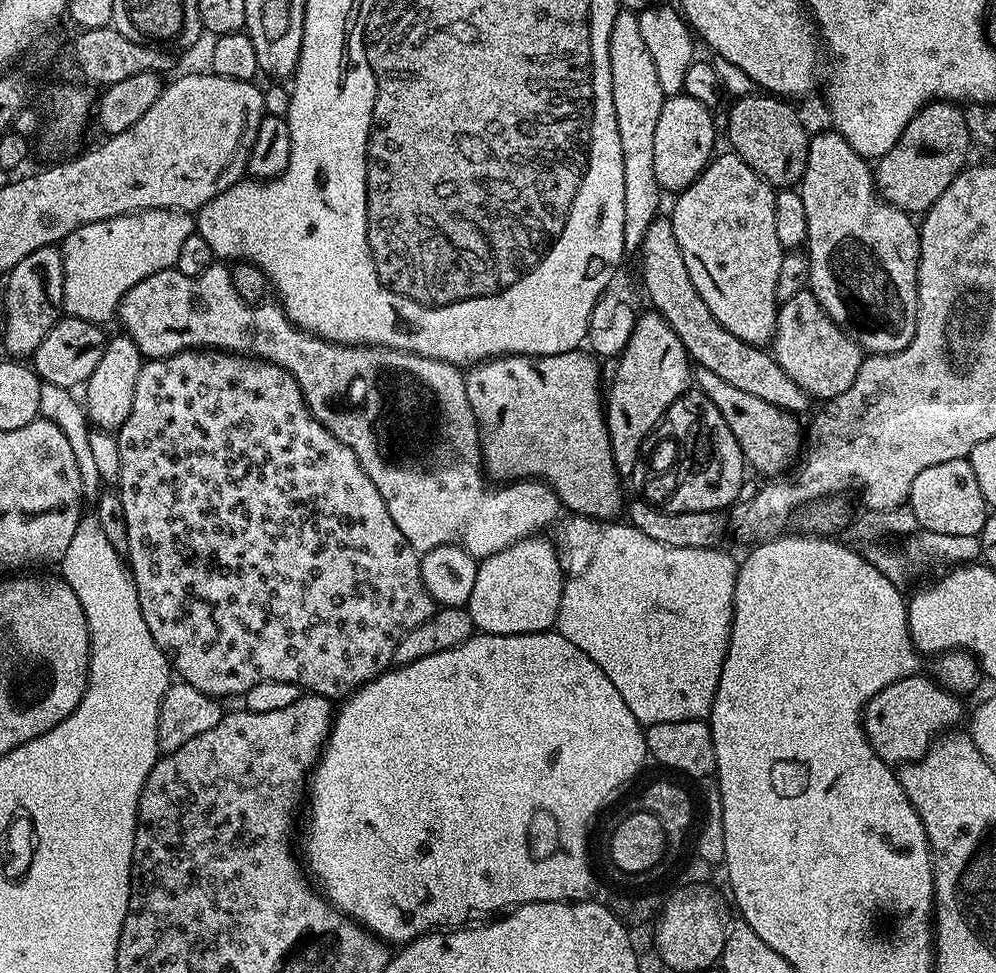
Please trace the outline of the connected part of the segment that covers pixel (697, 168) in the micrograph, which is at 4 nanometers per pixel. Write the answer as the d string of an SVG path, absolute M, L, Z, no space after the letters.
M679 94L665 99L662 114L658 114L658 126L654 129L654 174L665 193L679 194L689 188L713 159L717 149L712 115L698 98Z

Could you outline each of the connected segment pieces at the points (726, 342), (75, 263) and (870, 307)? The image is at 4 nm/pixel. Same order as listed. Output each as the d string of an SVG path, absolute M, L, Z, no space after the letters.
M657 215L656 220L650 222L638 254L642 256L644 288L652 303L649 305L670 322L674 334L682 338L689 357L699 367L718 374L718 378L730 382L730 386L738 386L738 390L746 390L746 394L754 394L754 398L762 398L762 402L770 402L770 406L785 408L793 414L801 414L814 404L813 397L802 390L802 386L798 386L782 366L778 366L771 351L742 342L742 338L734 338L734 334L730 334L730 330L710 314L710 306L702 302L702 294L694 290L694 282L690 282L690 274L686 274L686 262L682 250L678 250L678 238L674 238L674 226L667 215Z
M169 208L131 212L125 216L106 218L102 222L90 222L74 230L62 242L64 312L86 322L107 325L107 320L117 315L122 298L126 290L130 290L130 286L142 282L142 278L150 278L150 274L158 274L158 270L175 268L181 263L180 255L183 254L191 236L194 236L193 217L189 213L175 212Z
M835 130L827 131L820 132L817 136L815 133L809 139L806 170L798 185L800 197L806 205L806 230L808 231L806 251L810 262L810 278L807 287L818 298L818 302L826 310L832 321L839 324L845 332L851 334L865 353L894 354L908 345L910 338L914 338L914 330L916 329L916 319L918 318L918 282L916 281L916 275L918 274L918 262L920 261L920 230L917 221L909 213L902 208L895 208L893 204L888 203L887 200L878 195L876 178L869 161L858 155L850 146L850 142L846 142L846 138L842 138L839 132Z

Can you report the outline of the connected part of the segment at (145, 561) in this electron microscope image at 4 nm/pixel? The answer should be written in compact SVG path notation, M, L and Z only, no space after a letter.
M193 350L179 352L161 360L145 359L140 365L138 386L134 386L134 406L130 406L130 418L126 418L126 422L122 422L122 426L115 433L115 438L118 442L118 474L120 475L118 491L122 510L126 510L126 538L128 539L126 563L138 590L138 606L142 610L142 618L146 618L146 626L150 630L154 642L158 642L173 673L183 683L194 686L194 690L202 690L202 694L217 698L225 698L224 696L240 698L243 697L246 690L250 690L250 686L258 686L258 682L294 682L305 693L327 696L329 700L336 702L341 698L351 696L357 688L368 684L375 676L380 676L393 667L392 655L398 642L402 638L406 638L406 634L410 634L410 630L414 630L414 626L422 626L422 622L426 622L426 618L430 618L432 613L437 611L436 601L426 590L426 582L422 582L421 553L416 552L414 546L410 546L410 542L406 542L402 530L398 530L398 526L394 526L394 518L390 518L390 510L386 510L386 502L382 502L382 494L378 494L378 486L374 486L374 482L370 482L370 478L366 478L366 470L362 470L354 450L350 450L348 446L338 442L338 438L334 438L334 434L330 434L330 430L326 430L326 426L322 426L314 419L312 411L306 406L298 382L286 369L278 367L277 364L269 364L266 360L219 350Z

